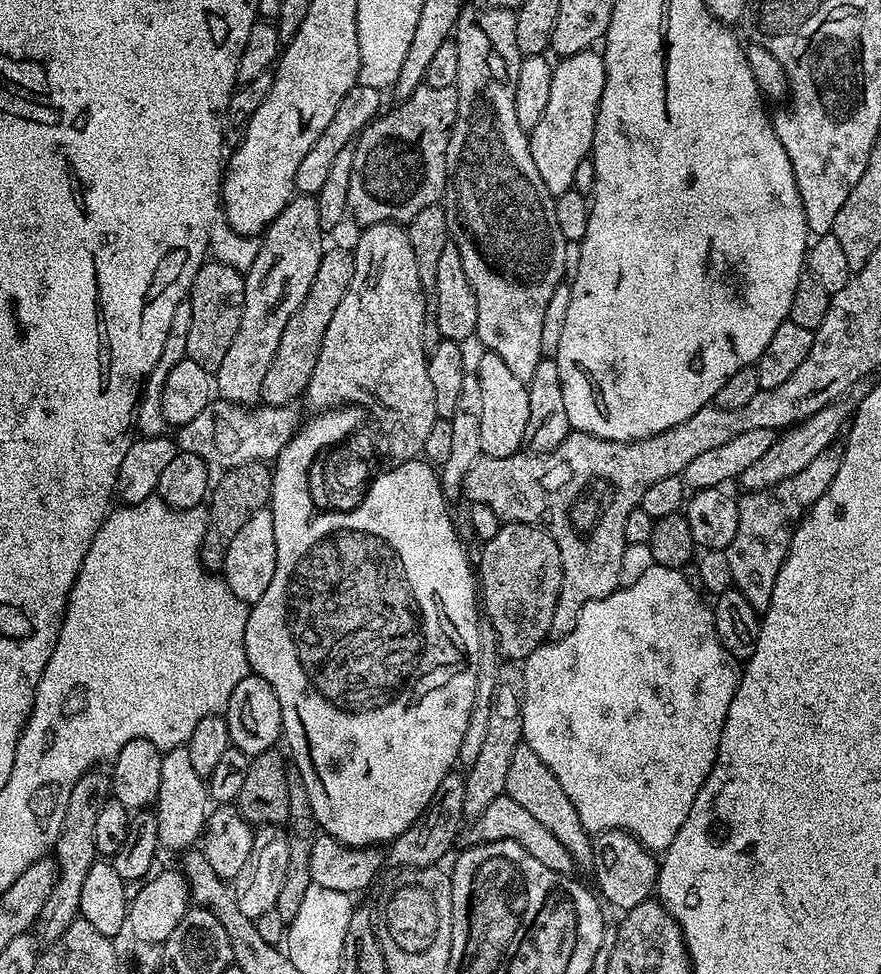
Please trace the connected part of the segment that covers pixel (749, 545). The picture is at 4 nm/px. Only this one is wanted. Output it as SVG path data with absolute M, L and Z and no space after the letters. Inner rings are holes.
M829 450L818 454L806 470L791 476L765 492L744 492L736 505L738 512L738 534L726 550L730 562L730 574L735 591L740 592L757 614L762 614L770 606L770 594L774 594L774 582L778 570L782 570L784 559L796 525L804 519L809 508L826 494L834 474L838 474L840 456Z

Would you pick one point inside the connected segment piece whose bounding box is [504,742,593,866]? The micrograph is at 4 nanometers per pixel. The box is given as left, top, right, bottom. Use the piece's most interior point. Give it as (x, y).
(530, 782)

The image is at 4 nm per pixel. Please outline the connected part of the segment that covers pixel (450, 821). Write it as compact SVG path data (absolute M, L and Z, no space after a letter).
M453 770L445 774L434 790L434 798L428 803L428 809L419 816L400 836L391 841L386 848L386 860L396 870L410 868L430 868L441 863L440 859L452 848L456 835L461 835L465 823L464 814L464 776Z

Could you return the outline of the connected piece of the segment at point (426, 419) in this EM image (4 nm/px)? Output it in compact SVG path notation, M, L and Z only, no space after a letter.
M369 224L356 240L352 252L354 278L346 298L338 302L330 326L326 326L326 338L322 338L322 350L318 350L318 362L314 362L314 374L310 374L308 389L304 391L303 403L308 403L313 413L341 404L357 404L365 400L371 405L380 400L377 409L396 408L396 400L408 400L408 425L402 429L416 446L423 446L430 429L438 419L434 406L434 386L430 383L428 357L422 342L424 329L424 302L426 294L418 282L418 262L414 262L414 250L410 246L407 231L398 224Z

